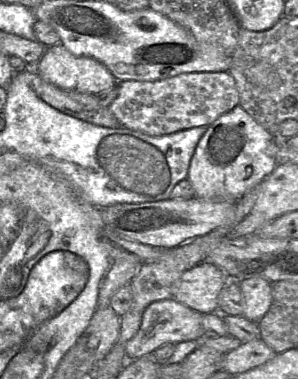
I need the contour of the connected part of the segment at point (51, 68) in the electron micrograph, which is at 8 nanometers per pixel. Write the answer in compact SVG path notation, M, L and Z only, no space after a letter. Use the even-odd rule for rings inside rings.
M62 44L47 48L37 71L42 80L79 93L102 95L118 87L113 74L101 62L76 56Z

